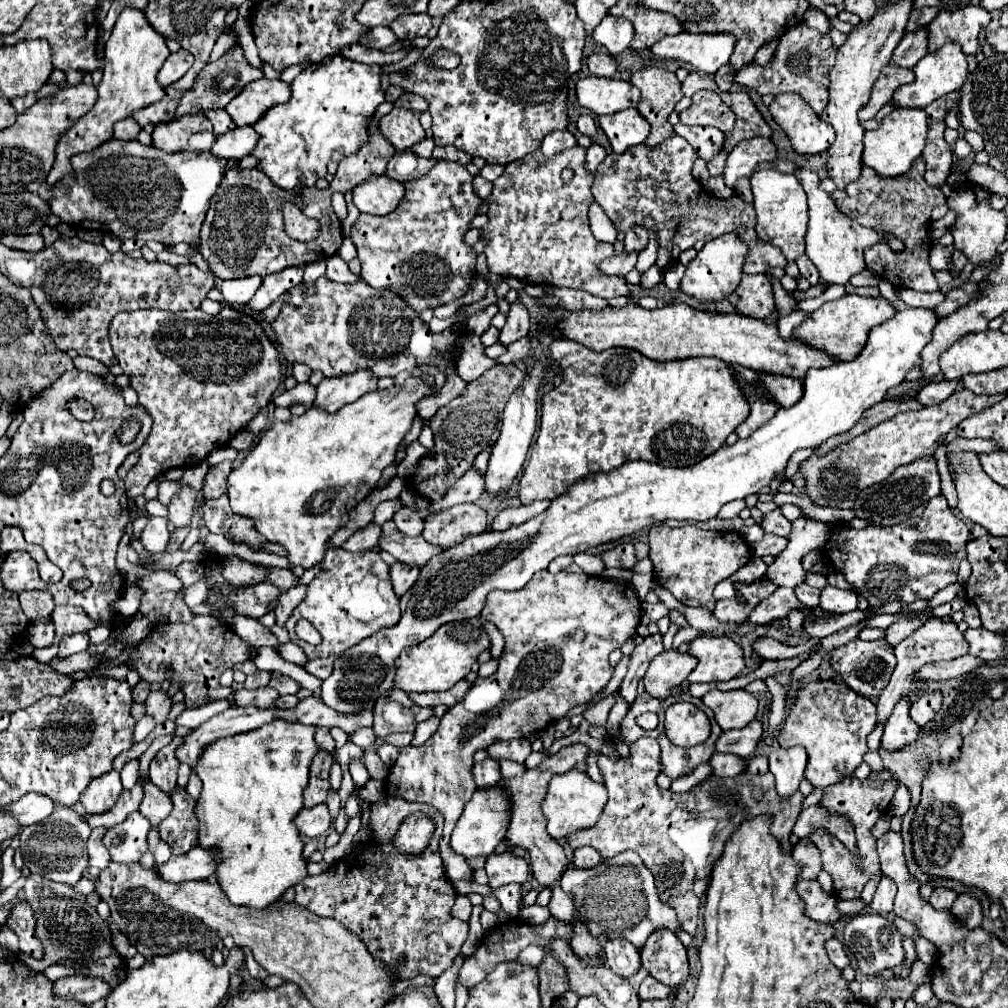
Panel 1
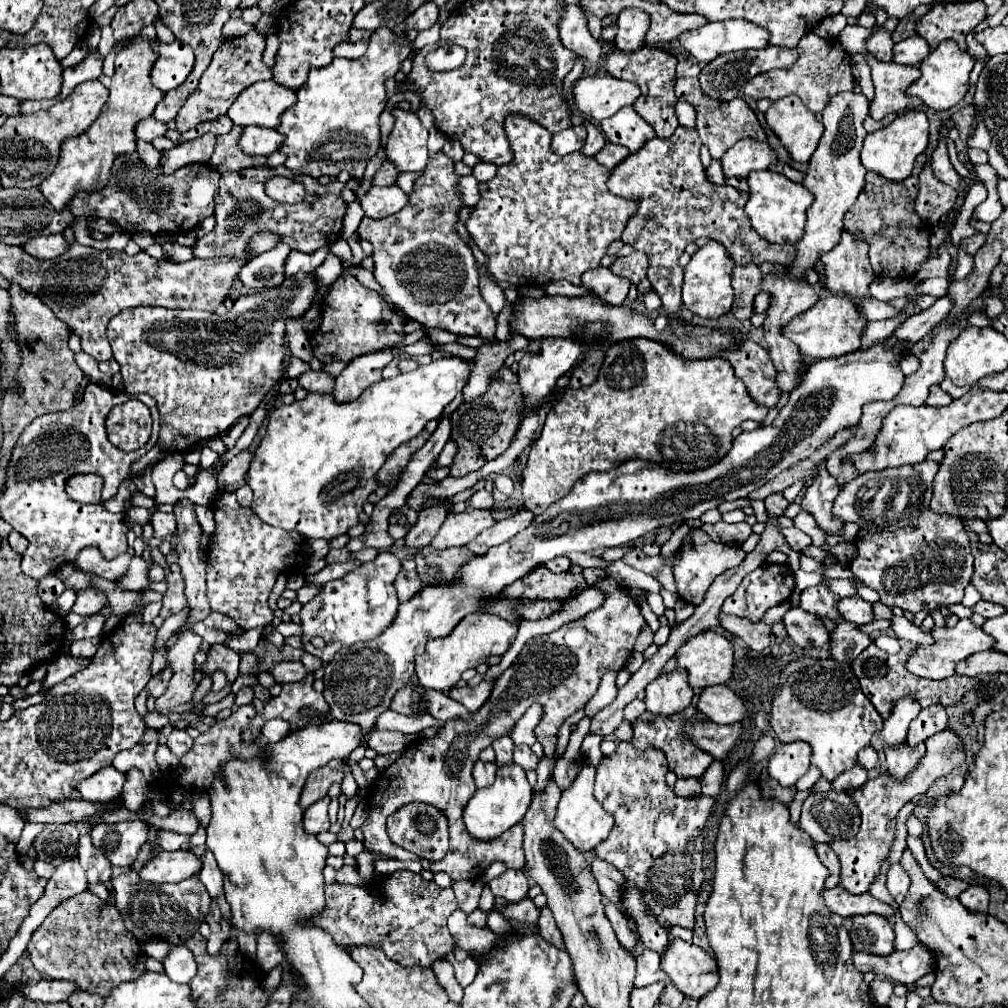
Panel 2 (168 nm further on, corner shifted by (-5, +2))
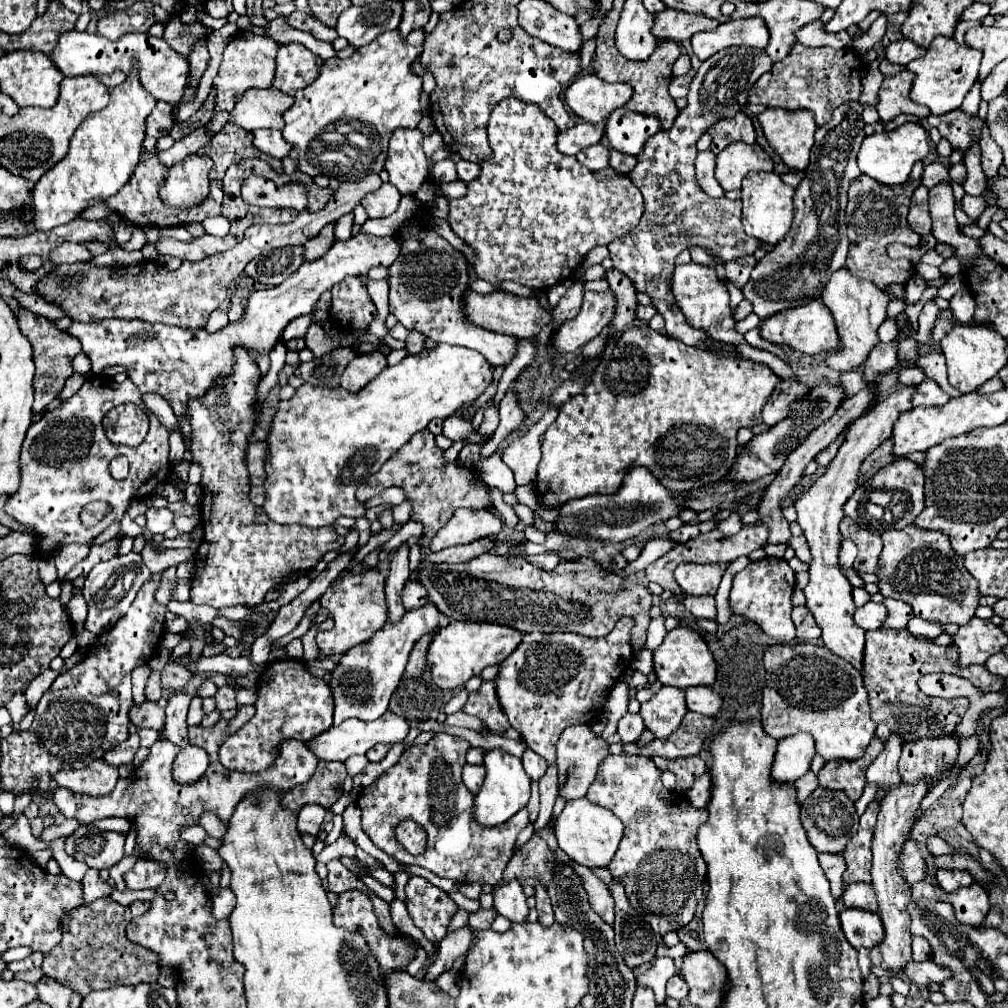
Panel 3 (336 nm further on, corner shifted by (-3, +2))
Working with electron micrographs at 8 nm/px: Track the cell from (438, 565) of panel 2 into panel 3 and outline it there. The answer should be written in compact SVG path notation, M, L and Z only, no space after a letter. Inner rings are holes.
M494 554L476 556L464 566L468 568L468 572L458 572L452 566L436 566L436 564L420 570L420 582L428 590L430 602L434 602L448 620L496 622L496 624L512 626L512 628L520 630L522 634L528 634L528 632L576 632L582 636L600 638L600 636L606 636L608 632L612 632L614 624L622 616L630 616L630 618L634 618L634 628L630 634L631 646L635 650L645 647L648 624L650 624L648 610L652 606L650 590L628 578L622 578L618 574L604 570L598 562L594 562L590 558L580 558L578 562L562 560L560 566L556 566L556 570L552 570L552 572L532 566L522 556L520 558L504 558L504 556L494 556Z

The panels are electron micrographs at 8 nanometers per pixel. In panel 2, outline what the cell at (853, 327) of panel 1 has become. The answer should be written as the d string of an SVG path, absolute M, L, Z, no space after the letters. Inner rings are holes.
M826 296L810 310L792 318L782 328L782 334L786 334L786 338L790 338L806 358L824 360L824 358L838 358L846 352L858 350L860 348L860 334L862 334L862 328L866 326L866 322L868 322L866 316L862 312L858 314L858 310L854 310L854 304L850 302L850 298Z

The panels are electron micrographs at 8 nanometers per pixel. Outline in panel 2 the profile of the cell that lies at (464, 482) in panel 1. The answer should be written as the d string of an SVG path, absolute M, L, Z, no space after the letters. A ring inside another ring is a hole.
M440 504L434 508L426 508L418 514L418 522L414 526L408 528L406 536L404 536L404 546L418 550L422 546L428 546L430 540L434 538L434 534L438 532L438 528L442 526L444 518L448 516L448 508L450 504Z

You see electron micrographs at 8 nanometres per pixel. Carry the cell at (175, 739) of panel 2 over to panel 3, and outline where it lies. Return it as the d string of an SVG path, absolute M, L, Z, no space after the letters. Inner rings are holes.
M176 692L166 706L166 724L160 730L162 738L184 748L188 744L188 724L186 724L186 712L190 706L190 696Z

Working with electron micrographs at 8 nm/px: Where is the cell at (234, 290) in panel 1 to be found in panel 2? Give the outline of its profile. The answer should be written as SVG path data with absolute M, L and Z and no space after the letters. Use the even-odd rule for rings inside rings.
M278 244L270 252L252 258L238 276L242 286L248 290L254 290L254 292L280 286L284 280L284 264L286 264L288 254L290 254L290 246Z

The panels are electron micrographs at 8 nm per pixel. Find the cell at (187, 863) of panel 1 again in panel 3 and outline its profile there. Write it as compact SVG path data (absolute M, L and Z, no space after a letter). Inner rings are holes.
M138 860L136 866L124 876L126 886L130 890L142 890L142 888L156 888L164 882L168 874L168 868L162 862L156 860Z

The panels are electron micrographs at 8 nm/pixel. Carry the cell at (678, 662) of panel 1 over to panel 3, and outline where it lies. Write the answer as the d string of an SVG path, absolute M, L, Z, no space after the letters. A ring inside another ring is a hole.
M662 686L650 700L642 702L640 708L646 728L652 730L656 738L668 738L680 726L686 712L684 690L674 686Z

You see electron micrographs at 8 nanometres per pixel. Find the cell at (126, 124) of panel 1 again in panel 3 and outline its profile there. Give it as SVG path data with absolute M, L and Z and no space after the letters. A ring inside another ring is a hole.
M158 102L152 114L146 118L146 136L160 138L170 132L174 124L174 108L168 102Z

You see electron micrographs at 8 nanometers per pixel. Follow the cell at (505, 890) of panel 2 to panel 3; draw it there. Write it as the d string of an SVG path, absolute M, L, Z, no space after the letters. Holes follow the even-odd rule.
M510 880L494 888L494 908L498 914L506 916L512 922L526 920L528 904L518 880Z

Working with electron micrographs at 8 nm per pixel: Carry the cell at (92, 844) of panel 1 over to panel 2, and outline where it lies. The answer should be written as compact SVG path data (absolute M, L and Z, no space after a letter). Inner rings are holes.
M90 834L80 836L78 856L80 856L82 868L86 870L88 884L98 884L98 882L104 884L104 882L108 882L112 878L112 866L110 866L110 862L106 862L102 852L92 846Z

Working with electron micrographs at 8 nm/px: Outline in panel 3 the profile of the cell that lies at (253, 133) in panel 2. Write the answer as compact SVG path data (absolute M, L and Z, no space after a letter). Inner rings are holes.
M258 129L254 132L254 148L258 148L264 154L270 154L274 158L284 158L288 156L290 148L288 142L282 138L280 130L276 129Z

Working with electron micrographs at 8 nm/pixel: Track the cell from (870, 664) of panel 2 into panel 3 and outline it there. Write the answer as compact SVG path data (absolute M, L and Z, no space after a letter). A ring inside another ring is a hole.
M868 630L866 632L866 650L864 650L864 668L862 680L870 696L872 720L878 730L876 736L882 740L888 738L890 732L900 732L902 742L916 742L924 736L936 738L940 734L954 734L954 726L966 714L966 698L956 700L938 700L920 692L918 678L932 674L960 674L968 678L982 692L1002 690L1004 678L990 674L984 666L968 666L964 670L956 670L956 648L954 646L936 646L930 640L918 642L908 630Z

